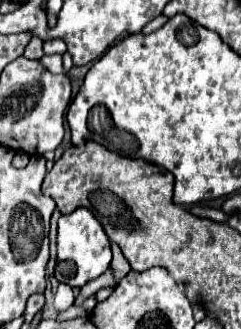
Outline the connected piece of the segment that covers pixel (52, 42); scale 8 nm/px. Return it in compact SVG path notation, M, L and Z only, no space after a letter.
M49 39L49 41L45 41L43 51L45 51L45 55L65 53L65 51L67 51L67 45L65 45L65 41L63 41L63 39Z

